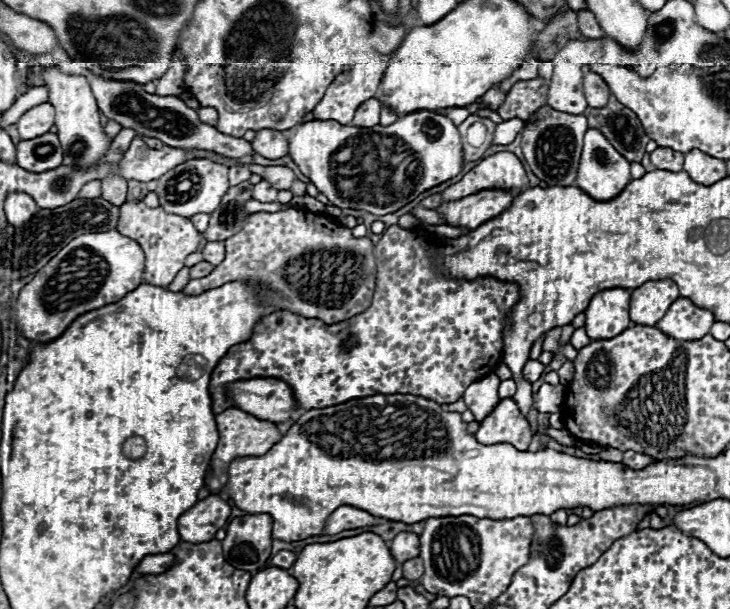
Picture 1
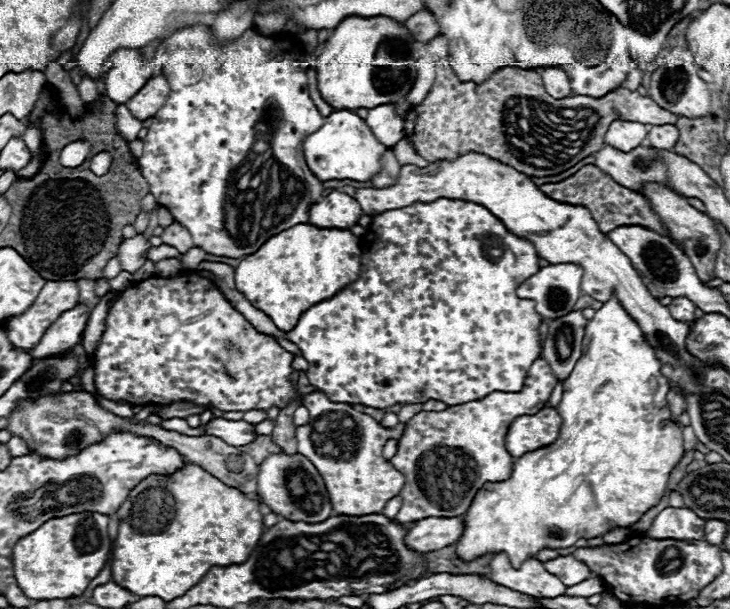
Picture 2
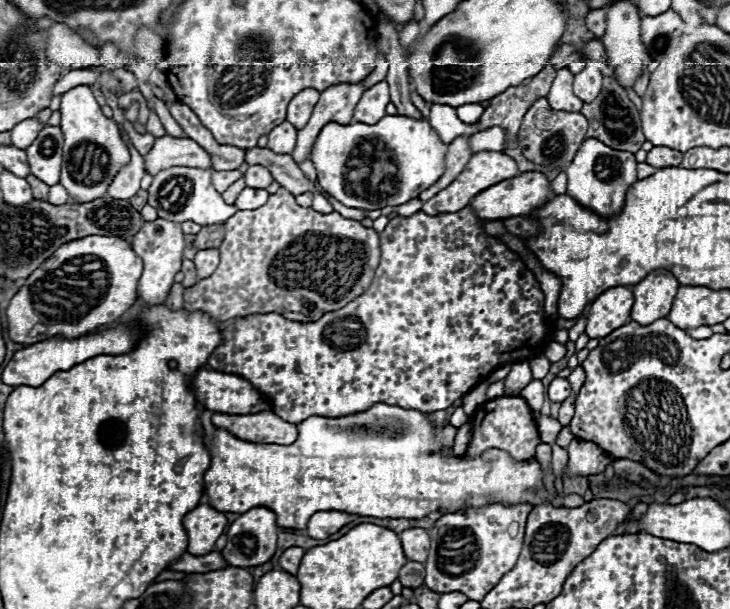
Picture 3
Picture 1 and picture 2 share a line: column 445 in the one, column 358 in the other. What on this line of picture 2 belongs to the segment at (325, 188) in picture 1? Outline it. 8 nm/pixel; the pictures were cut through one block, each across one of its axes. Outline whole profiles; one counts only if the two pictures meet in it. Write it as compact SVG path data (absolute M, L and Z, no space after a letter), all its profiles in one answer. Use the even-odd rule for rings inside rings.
M340 110L332 112L320 130L310 134L304 144L302 144L308 168L314 172L314 176L322 182L326 180L356 180L356 182L368 182L372 180L378 172L382 172L382 154L388 150L370 126L366 124L364 118L356 116L350 110Z

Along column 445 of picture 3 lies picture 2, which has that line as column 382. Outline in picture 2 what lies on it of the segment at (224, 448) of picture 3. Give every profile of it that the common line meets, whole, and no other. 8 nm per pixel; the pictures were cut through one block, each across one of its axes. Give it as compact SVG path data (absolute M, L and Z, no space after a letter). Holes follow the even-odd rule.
M320 390L306 394L304 406L310 412L310 420L296 428L298 452L308 458L322 476L332 508L344 516L380 514L386 502L400 494L404 476L384 456L382 448L388 438L400 438L402 426L388 430L380 426L372 416L358 412L352 404L332 402Z

